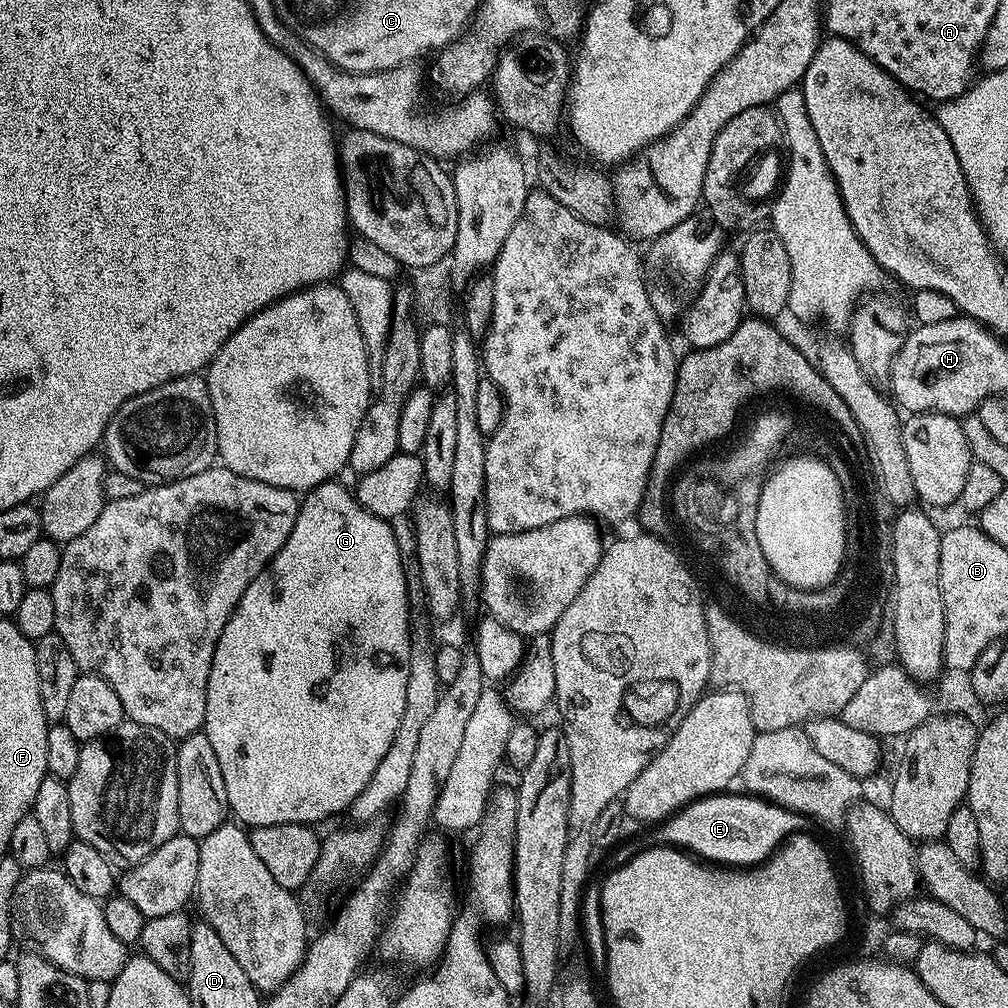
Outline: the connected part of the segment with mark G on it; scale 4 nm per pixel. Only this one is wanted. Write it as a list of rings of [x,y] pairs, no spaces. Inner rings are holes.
[[[340,482],[320,484],[301,499],[298,518],[294,522],[294,530],[290,530],[290,538],[286,538],[282,550],[274,554],[272,561],[257,574],[254,582],[246,586],[246,594],[242,594],[238,606],[232,611],[214,650],[202,731],[210,738],[218,766],[222,766],[231,815],[244,826],[312,826],[317,823],[315,820],[336,816],[343,808],[344,811],[351,809],[358,794],[362,794],[370,778],[374,778],[378,762],[386,758],[386,750],[390,750],[390,742],[394,742],[394,734],[398,734],[402,710],[406,710],[406,682],[410,678],[413,633],[410,624],[408,628],[408,580],[404,577],[400,544],[396,541],[396,532],[389,521],[370,514],[356,501],[349,489],[347,492],[342,485],[336,483]]]

